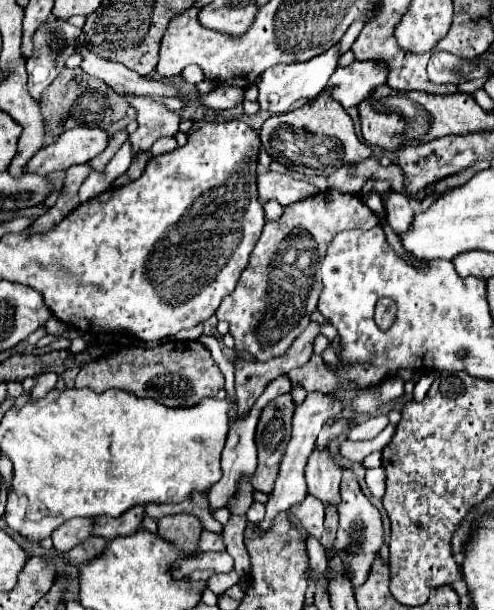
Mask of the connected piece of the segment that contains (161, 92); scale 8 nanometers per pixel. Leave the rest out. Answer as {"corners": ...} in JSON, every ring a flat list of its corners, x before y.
{"corners":[[81,48,81,56,83,56,81,68,87,74,105,80,117,94,125,92,125,94,133,94,133,96,151,96,155,100,173,96,173,98,185,100,185,96,177,88,173,88,171,84,137,76,137,72,125,68,123,64,101,60,99,56,91,54,87,48]]}

